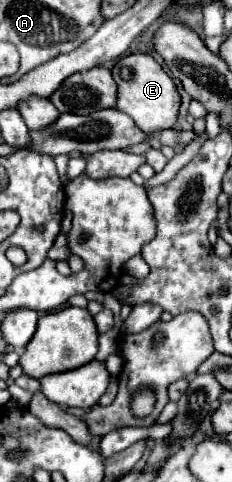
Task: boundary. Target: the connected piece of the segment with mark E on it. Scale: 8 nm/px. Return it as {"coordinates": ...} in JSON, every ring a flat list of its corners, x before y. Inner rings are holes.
{"coordinates":[[128,54,116,62,112,68,112,76,118,84,118,104,116,108,124,114,128,114,134,124,146,132,154,134,166,128,174,128,178,120,178,108,180,108,180,94,174,84,174,80,162,70,162,66,150,56,150,54]]}

